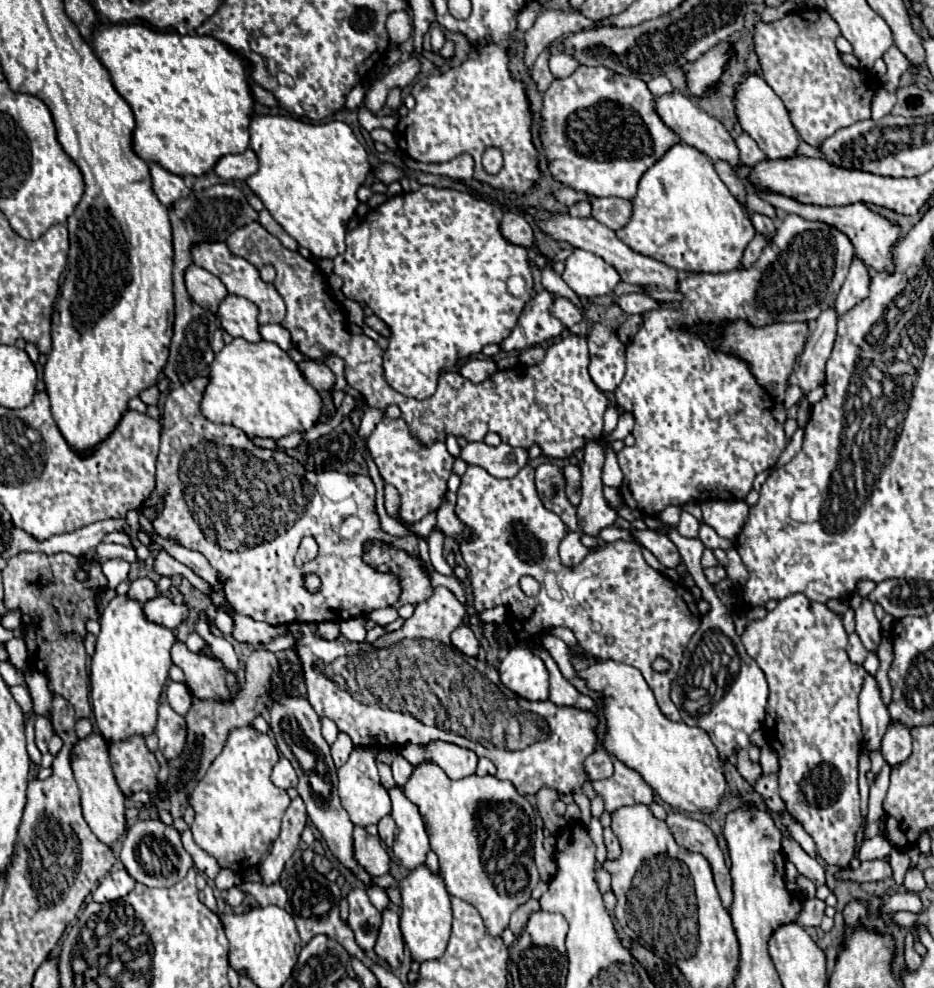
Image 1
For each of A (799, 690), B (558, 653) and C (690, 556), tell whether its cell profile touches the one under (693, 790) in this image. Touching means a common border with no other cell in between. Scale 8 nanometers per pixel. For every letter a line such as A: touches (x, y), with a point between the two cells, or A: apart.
A: apart
B: touches (579, 676)
C: touches (707, 735)

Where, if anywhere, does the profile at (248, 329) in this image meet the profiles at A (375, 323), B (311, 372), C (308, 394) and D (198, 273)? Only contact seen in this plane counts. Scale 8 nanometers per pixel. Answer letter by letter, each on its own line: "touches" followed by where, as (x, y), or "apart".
A: apart
B: apart
C: touches (247, 340)
D: touches (220, 303)

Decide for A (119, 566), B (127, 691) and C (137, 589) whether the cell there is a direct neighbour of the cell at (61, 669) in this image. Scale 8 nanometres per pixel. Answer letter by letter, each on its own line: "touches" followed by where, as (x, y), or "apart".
A: touches (104, 575)
B: touches (88, 692)
C: apart

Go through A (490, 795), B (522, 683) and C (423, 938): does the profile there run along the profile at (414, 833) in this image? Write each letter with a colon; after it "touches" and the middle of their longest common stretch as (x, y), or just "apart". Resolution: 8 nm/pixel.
A: touches (420, 814)
B: apart
C: touches (417, 867)

